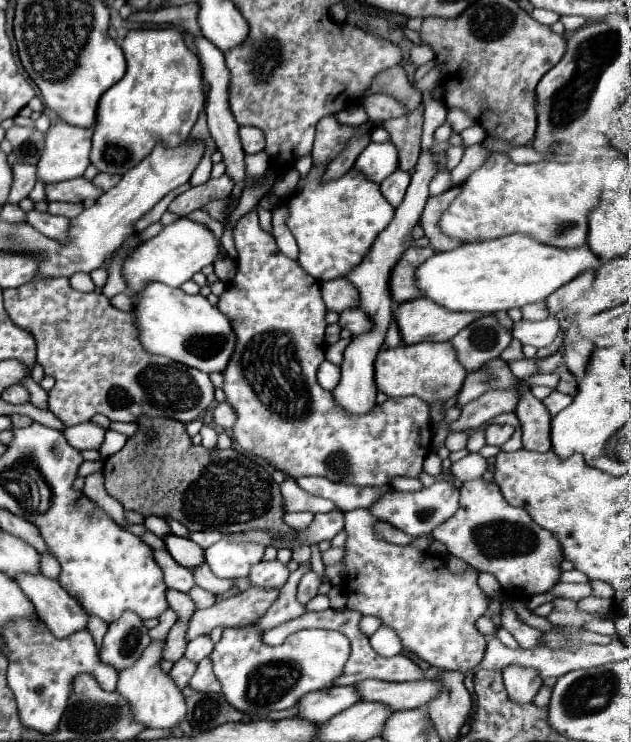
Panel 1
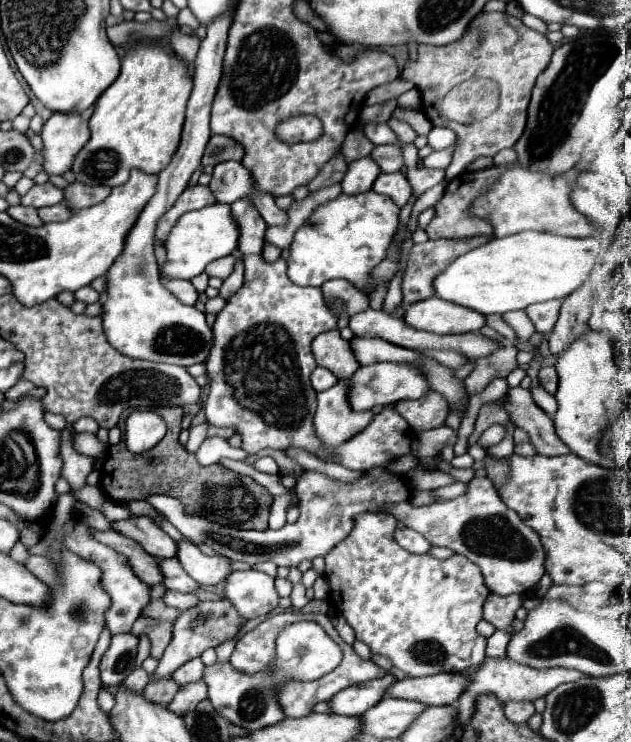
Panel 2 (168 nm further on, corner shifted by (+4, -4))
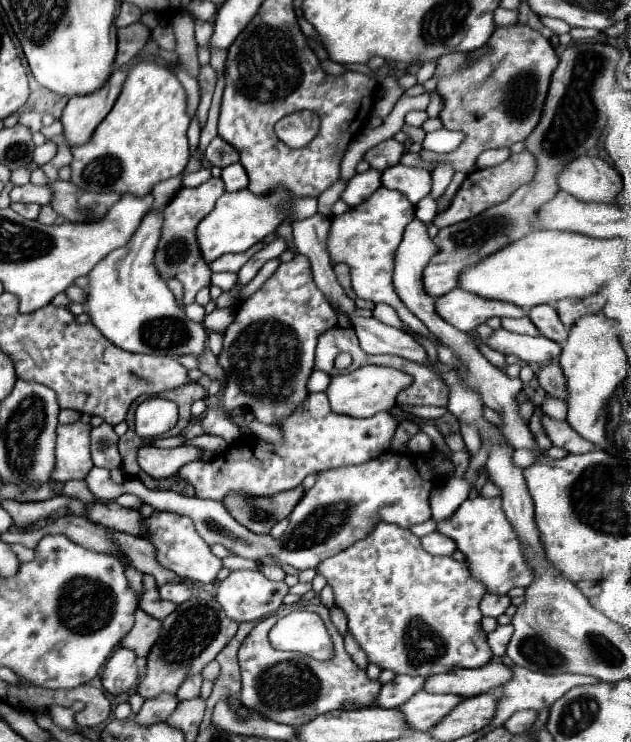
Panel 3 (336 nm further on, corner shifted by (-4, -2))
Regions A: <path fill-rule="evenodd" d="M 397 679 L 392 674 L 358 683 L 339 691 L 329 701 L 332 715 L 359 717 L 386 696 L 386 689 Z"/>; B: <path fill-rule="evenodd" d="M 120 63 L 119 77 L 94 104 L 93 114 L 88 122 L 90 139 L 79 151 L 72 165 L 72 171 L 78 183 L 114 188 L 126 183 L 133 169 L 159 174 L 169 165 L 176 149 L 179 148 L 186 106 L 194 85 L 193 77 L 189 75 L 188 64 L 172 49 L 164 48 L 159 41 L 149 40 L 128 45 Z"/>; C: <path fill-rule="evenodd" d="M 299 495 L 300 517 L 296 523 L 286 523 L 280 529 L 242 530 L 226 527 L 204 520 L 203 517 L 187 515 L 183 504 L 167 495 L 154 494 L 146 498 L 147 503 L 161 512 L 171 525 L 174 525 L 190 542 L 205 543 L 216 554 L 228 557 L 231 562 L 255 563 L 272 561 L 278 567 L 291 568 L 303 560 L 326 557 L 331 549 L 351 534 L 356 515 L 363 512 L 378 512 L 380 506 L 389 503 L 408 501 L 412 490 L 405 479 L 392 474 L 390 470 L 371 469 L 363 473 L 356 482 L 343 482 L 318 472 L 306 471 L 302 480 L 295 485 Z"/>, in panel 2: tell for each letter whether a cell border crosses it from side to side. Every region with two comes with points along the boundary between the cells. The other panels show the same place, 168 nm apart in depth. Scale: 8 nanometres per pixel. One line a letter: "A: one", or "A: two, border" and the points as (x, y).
A: one
B: one
C: one

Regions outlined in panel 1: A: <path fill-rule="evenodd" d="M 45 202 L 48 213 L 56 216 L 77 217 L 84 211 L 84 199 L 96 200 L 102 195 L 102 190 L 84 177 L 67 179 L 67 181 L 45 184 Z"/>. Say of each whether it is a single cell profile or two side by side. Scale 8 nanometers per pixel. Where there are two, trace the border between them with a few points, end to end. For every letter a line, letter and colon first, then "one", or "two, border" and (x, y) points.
A: two, border (80, 202), (49, 201), (47, 203)

